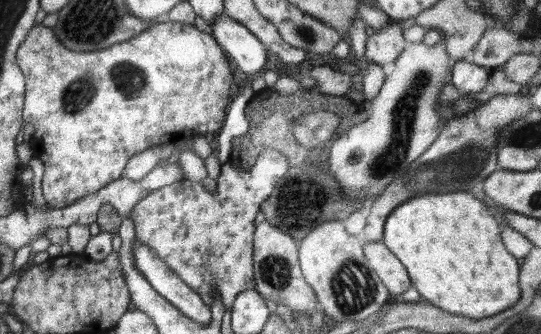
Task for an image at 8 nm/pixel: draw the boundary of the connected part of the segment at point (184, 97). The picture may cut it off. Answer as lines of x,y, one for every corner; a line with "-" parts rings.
166,18
149,26
148,30
134,36
133,40
113,44
113,48
105,48
93,52
79,52
71,50
62,45
57,39
51,27
43,25
33,25
21,46
17,49
17,64
25,76
25,100
23,105
23,120
30,122
34,126
34,134
30,140
31,148
34,150
34,157
39,158
44,164
42,177
42,193
46,204
52,208
65,208
73,204
76,200
84,196
93,194
99,189
107,186
110,182
123,176
123,169
131,155
144,151
155,145
165,145
170,143
175,145
181,140
192,140
195,136
204,135
210,137
225,122
227,108
227,98
231,90
231,80
233,78
234,66
227,59
226,54
221,50
215,38
208,33
197,30
193,24
185,24
169,21

